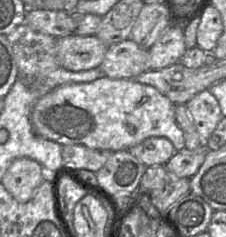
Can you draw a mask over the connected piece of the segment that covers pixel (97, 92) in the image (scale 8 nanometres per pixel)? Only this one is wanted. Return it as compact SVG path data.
M104 75L92 82L58 86L36 102L31 122L37 134L61 145L84 145L116 152L129 150L149 137L165 137L177 151L185 148L184 134L175 118L175 104L153 86L134 79L112 79Z

